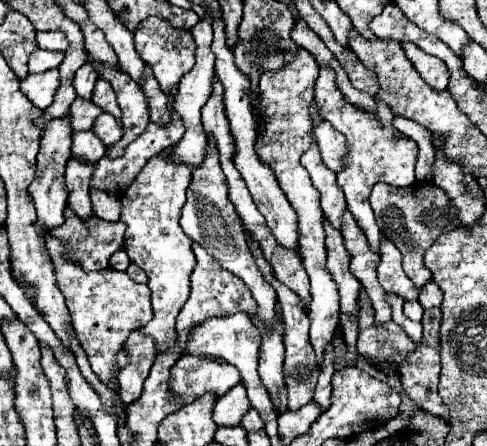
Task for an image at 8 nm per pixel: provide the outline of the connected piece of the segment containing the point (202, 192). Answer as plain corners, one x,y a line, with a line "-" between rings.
209,141
203,167
199,167
193,173
193,181
187,189
187,203
181,213
181,227
195,243
199,243
211,257
215,257
217,263
221,263
227,271
231,271
233,275
237,275
239,279
245,281
245,285
249,287
249,291
257,303
257,311
255,311
255,315
249,315
249,319
261,331
261,335
267,333
269,325
275,323
275,319
277,319
277,311
275,311
277,295
275,295
275,289
263,279
263,275
257,269
255,259
249,251
247,235
241,225
241,219
235,213
235,207
231,207
231,201
227,197
227,181
223,179
223,171
219,167
219,155
215,151
213,141

